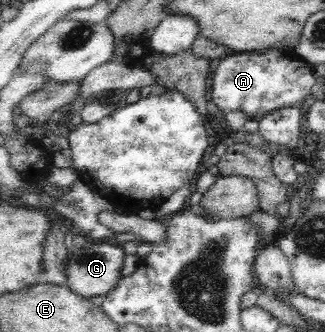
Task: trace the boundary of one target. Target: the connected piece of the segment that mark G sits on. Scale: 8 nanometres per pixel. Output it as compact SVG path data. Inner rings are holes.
M89 241L81 248L75 247L65 258L65 286L85 299L90 300L91 297L99 295L105 296L105 292L109 293L109 290L113 290L117 280L122 278L122 276L119 276L119 270L123 267L124 257L124 250L117 248L117 246L111 246L111 244Z

